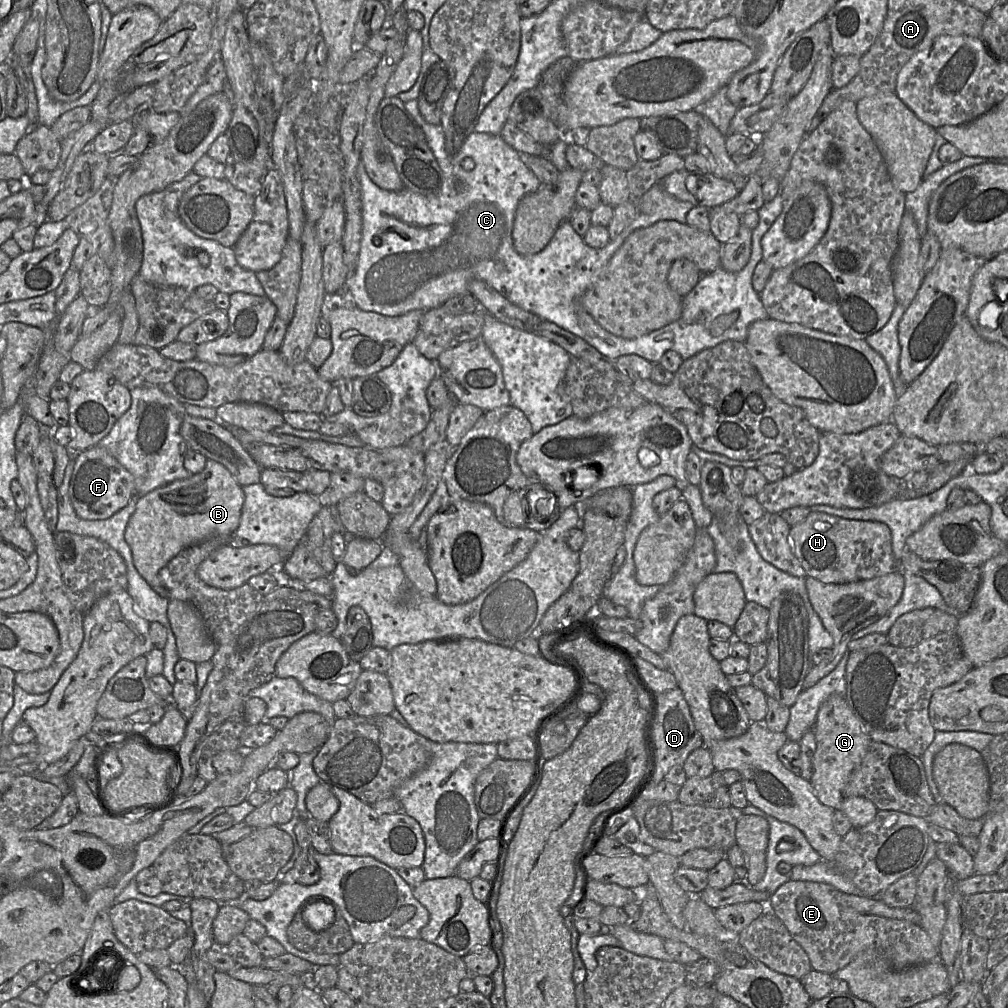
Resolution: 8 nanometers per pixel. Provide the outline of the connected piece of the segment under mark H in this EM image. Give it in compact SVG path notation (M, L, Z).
M811 512L805 520L791 527L790 540L793 553L807 576L823 583L848 583L872 579L899 570L892 550L890 528L883 522L851 520L823 512Z

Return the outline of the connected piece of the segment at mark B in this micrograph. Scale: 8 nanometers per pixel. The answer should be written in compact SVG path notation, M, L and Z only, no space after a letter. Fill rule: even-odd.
M210 459L200 473L139 497L124 534L138 573L159 596L169 599L169 591L160 580L159 571L182 550L210 536L235 536L244 502L242 487L228 469Z

